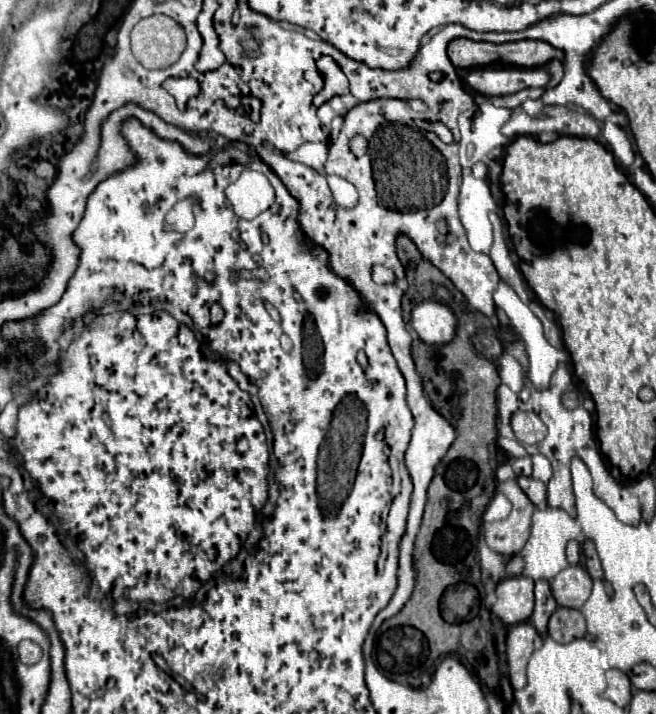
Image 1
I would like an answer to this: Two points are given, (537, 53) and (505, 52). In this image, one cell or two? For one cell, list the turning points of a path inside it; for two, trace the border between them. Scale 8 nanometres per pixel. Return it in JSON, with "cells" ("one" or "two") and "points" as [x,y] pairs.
{"cells":"one","points":[[521,57]]}

